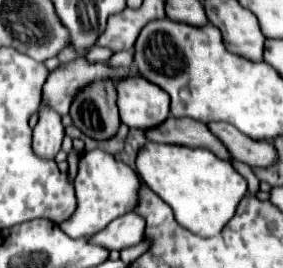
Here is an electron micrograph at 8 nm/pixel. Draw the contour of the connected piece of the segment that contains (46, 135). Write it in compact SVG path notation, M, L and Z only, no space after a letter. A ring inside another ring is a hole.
M43 105L39 109L39 123L33 129L33 149L41 157L53 159L57 151L61 149L61 141L65 137L65 127L61 123L61 115L51 109L49 105Z

